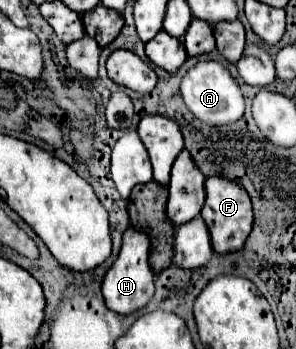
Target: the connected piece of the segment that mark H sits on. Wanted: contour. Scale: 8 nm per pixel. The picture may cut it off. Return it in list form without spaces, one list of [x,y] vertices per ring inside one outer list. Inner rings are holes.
[[[128,227],[122,239],[122,249],[114,265],[108,269],[104,281],[102,281],[102,295],[106,301],[106,307],[112,309],[114,313],[128,315],[138,309],[142,309],[154,295],[154,273],[148,265],[148,249],[150,249],[150,239],[146,233],[136,231],[134,227]]]

